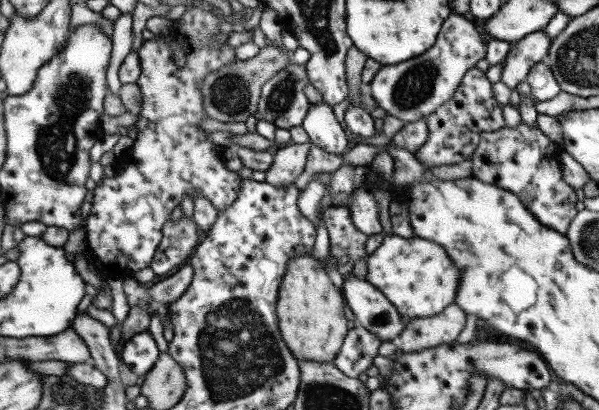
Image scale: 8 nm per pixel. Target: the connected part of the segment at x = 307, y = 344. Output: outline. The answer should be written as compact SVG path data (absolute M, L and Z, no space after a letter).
M311 253L296 256L287 262L287 271L283 275L279 285L279 296L277 299L276 314L278 316L278 327L289 350L299 361L333 362L339 349L343 346L348 333L348 318L345 316L346 300L342 289L335 286L331 277L325 271L324 264L316 259Z

